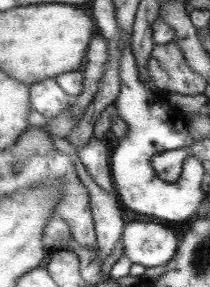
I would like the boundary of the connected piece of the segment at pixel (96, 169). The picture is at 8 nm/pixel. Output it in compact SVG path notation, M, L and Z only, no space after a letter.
M91 135L77 155L95 185L107 192L114 190L109 170L110 152L99 139Z

